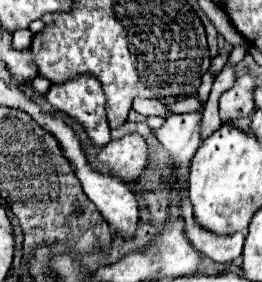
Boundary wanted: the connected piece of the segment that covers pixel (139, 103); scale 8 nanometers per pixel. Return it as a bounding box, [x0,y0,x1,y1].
[133,98,169,118]

